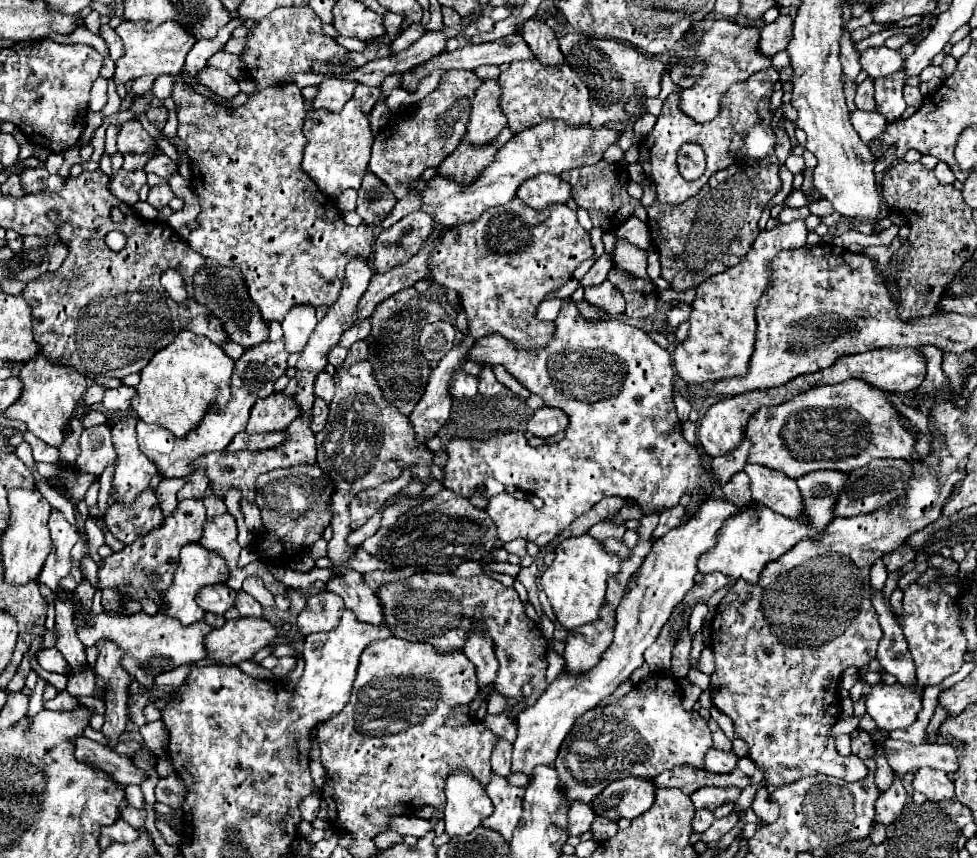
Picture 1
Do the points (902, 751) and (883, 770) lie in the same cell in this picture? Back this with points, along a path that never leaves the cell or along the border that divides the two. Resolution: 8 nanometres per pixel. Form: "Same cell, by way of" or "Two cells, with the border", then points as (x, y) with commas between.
Two cells, with the border (885, 739), (883, 745), (883, 757), (886, 757), (887, 763), (890, 765), (890, 768), (892, 768), (892, 770), (895, 772), (895, 777)

